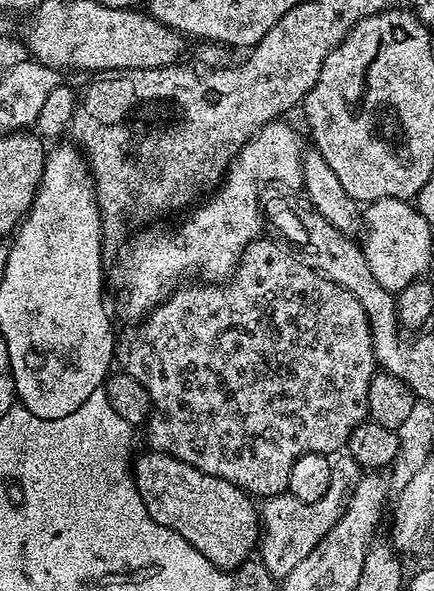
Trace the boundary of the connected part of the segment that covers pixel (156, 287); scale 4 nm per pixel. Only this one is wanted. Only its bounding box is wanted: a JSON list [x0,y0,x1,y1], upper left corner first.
[118,120,304,320]

